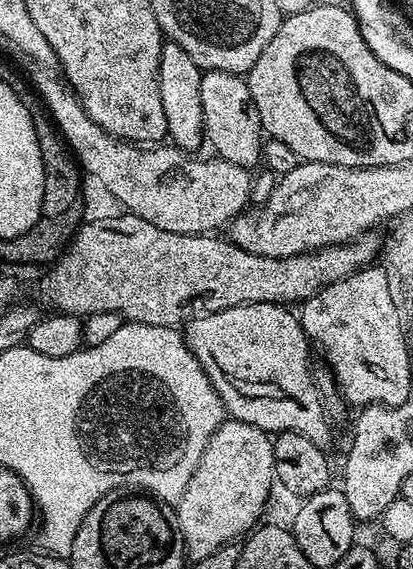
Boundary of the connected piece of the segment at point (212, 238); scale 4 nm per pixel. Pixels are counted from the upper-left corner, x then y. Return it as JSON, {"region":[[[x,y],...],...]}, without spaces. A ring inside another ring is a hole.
{"region":[[[125,211],[120,215],[122,217],[86,220],[73,234],[65,245],[65,253],[63,249],[55,264],[46,272],[50,273],[41,281],[42,306],[50,305],[50,310],[70,313],[82,319],[111,311],[118,313],[126,322],[147,323],[155,327],[181,327],[203,313],[218,313],[227,307],[239,307],[247,303],[304,303],[311,294],[318,293],[323,287],[349,277],[359,269],[372,266],[376,262],[373,260],[376,257],[378,260],[383,249],[382,238],[377,238],[378,234],[370,231],[360,233],[358,237],[341,245],[316,249],[313,253],[271,259],[243,251],[221,235],[163,231],[155,227],[155,223],[147,223],[147,219],[136,217],[134,213]]]}

